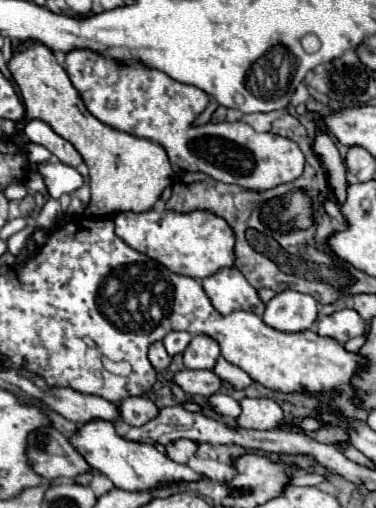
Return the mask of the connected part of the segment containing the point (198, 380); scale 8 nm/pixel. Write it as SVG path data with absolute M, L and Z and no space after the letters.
M181 371L175 375L175 383L191 395L203 395L209 397L217 393L223 385L223 381L213 371Z

